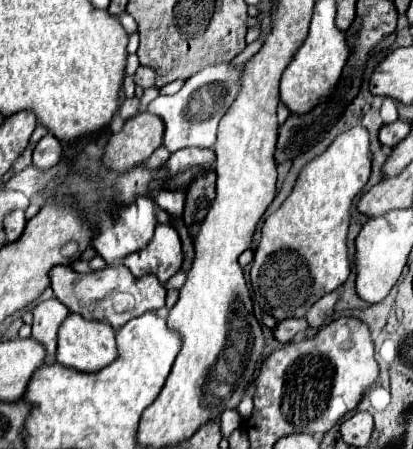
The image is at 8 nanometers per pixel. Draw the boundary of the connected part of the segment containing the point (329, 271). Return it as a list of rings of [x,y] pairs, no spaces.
[[[363,127],[341,133],[325,153],[303,167],[291,195],[261,227],[261,241],[251,267],[251,289],[265,313],[277,321],[305,317],[317,299],[347,281],[349,207],[367,183],[369,173],[369,133]]]

